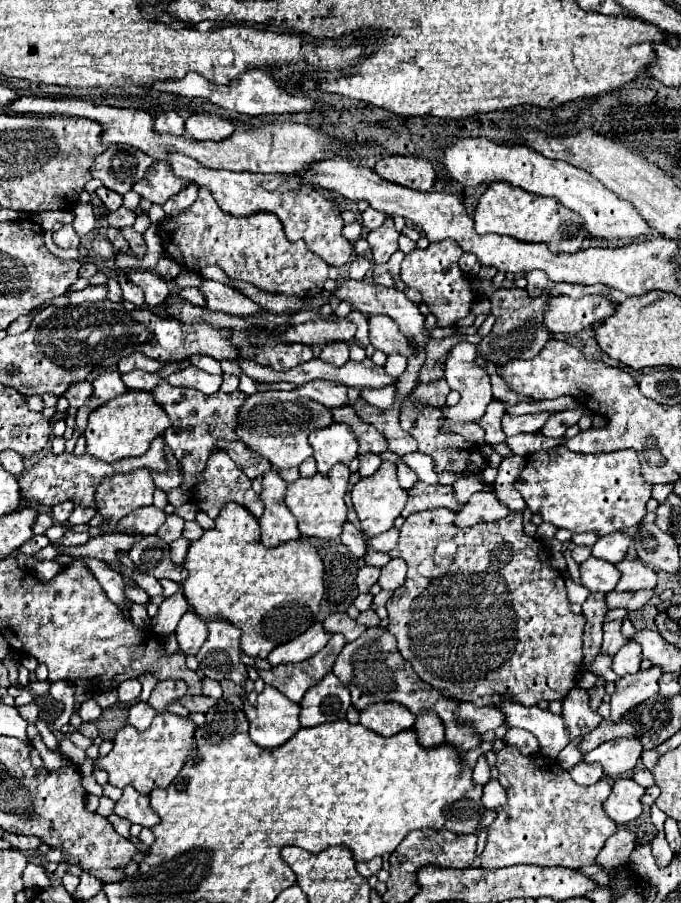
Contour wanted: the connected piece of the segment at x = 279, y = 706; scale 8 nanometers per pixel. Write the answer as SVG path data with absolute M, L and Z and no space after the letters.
M270 685L258 695L258 703L248 715L250 739L264 749L284 745L300 729L300 705L286 699Z

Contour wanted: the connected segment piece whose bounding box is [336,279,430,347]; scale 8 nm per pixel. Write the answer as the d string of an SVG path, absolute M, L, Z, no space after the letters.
M348 279L348 281L344 281L344 283L340 285L340 289L336 291L336 297L338 297L340 301L348 301L352 309L356 309L356 311L360 311L360 313L364 313L364 315L372 315L372 313L384 313L384 315L388 315L390 319L396 321L396 325L400 327L400 331L402 331L408 339L416 341L416 343L422 345L422 347L426 345L426 341L430 341L426 329L422 327L422 325L424 325L424 315L418 311L418 305L412 303L412 301L404 295L404 291L398 291L398 289L394 289L394 287L378 285L378 283L370 281L370 279L362 279L362 281Z

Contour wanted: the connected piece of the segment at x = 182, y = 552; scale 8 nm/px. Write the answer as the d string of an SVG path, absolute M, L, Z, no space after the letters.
M180 537L176 541L170 543L170 559L176 563L176 565L182 565L184 563L184 557L188 553L188 547L190 547L190 541Z

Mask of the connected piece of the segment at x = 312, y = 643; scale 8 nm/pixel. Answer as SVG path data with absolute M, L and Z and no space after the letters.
M314 623L310 629L306 629L302 635L296 639L284 643L282 647L276 647L270 655L268 661L270 665L280 665L280 663L300 663L316 655L328 641L332 633L324 631L322 623Z

